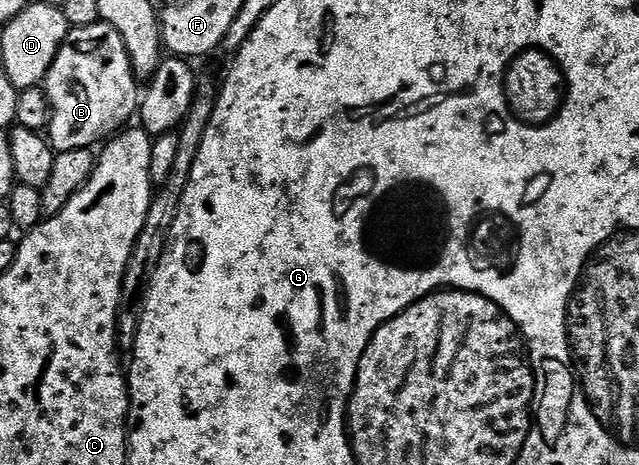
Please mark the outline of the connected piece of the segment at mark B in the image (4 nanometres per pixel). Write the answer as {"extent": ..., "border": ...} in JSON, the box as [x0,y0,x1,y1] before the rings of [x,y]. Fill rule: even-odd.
{"extent":[42,22,142,152],"border":[[[103,22],[69,31],[50,66],[48,78],[42,87],[47,92],[48,101],[52,107],[52,118],[48,122],[46,136],[56,152],[92,148],[96,143],[99,145],[117,135],[129,123],[127,120],[137,115],[138,101],[142,96],[132,69],[130,54],[126,54],[126,46],[122,42],[122,34],[118,34],[114,26]]]}

